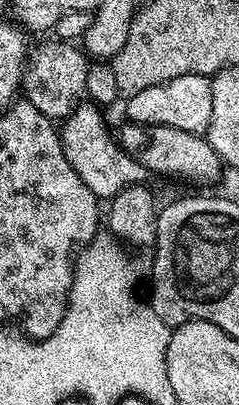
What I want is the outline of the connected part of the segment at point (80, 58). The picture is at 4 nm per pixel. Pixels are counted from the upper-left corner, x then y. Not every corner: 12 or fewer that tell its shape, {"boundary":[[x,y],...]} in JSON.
{"boundary":[[71,41],[29,53],[22,94],[63,120],[85,97],[90,59]]}

